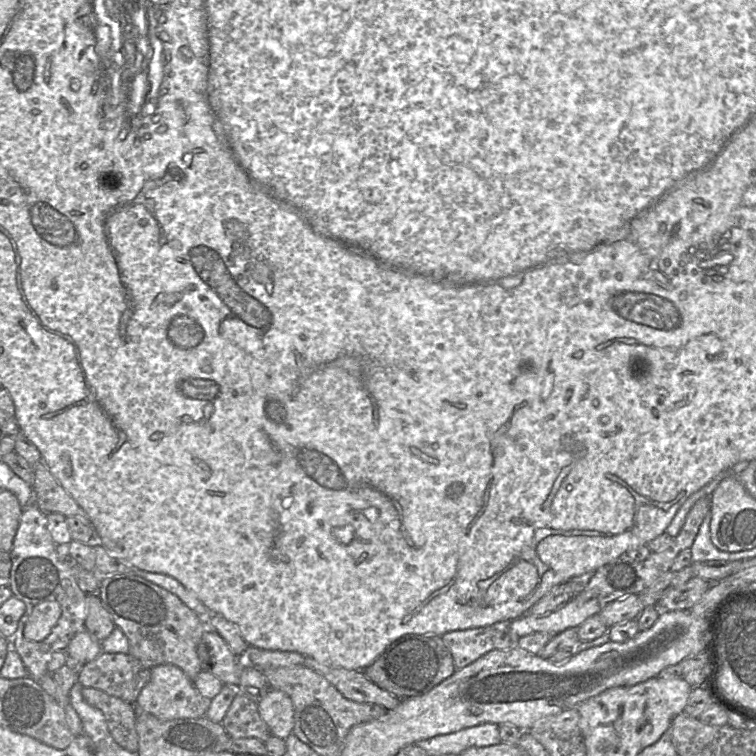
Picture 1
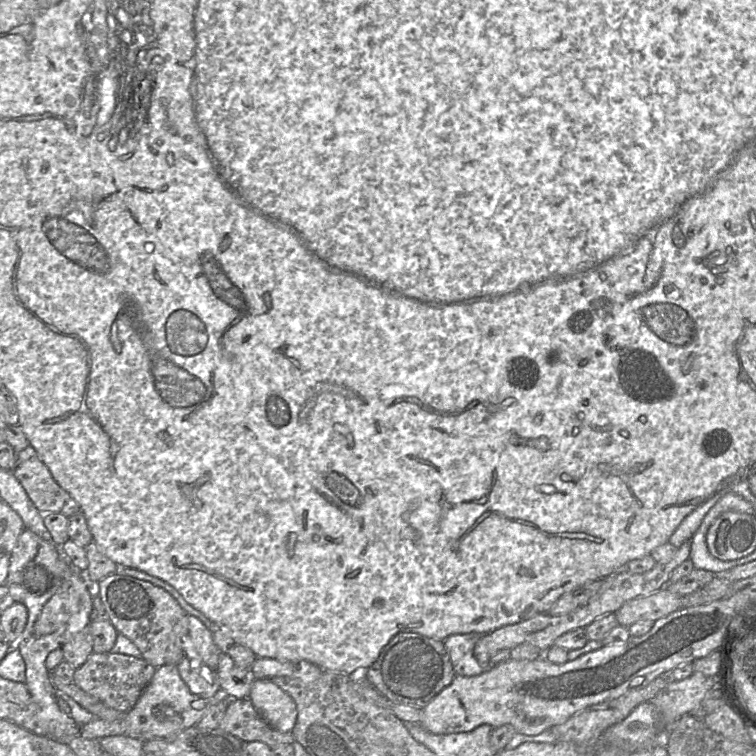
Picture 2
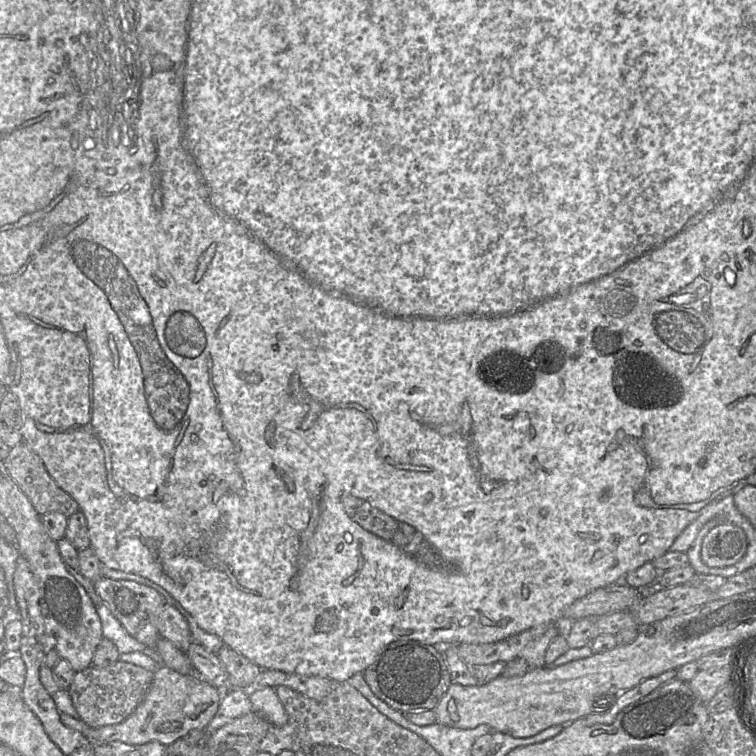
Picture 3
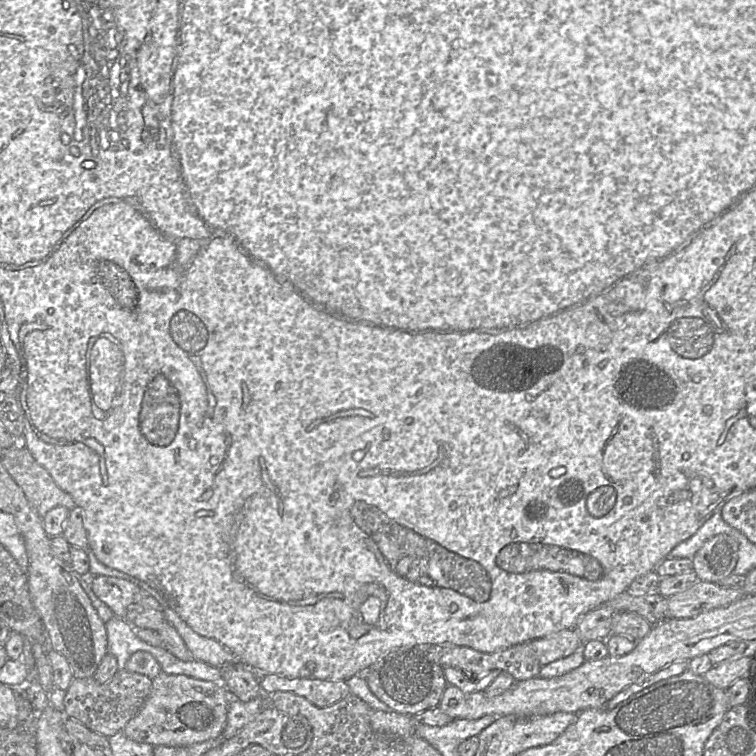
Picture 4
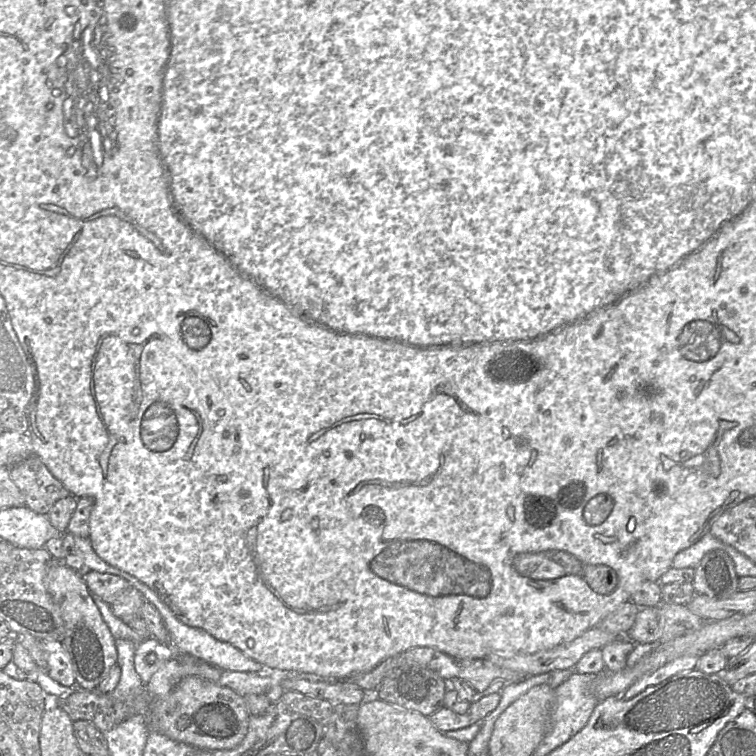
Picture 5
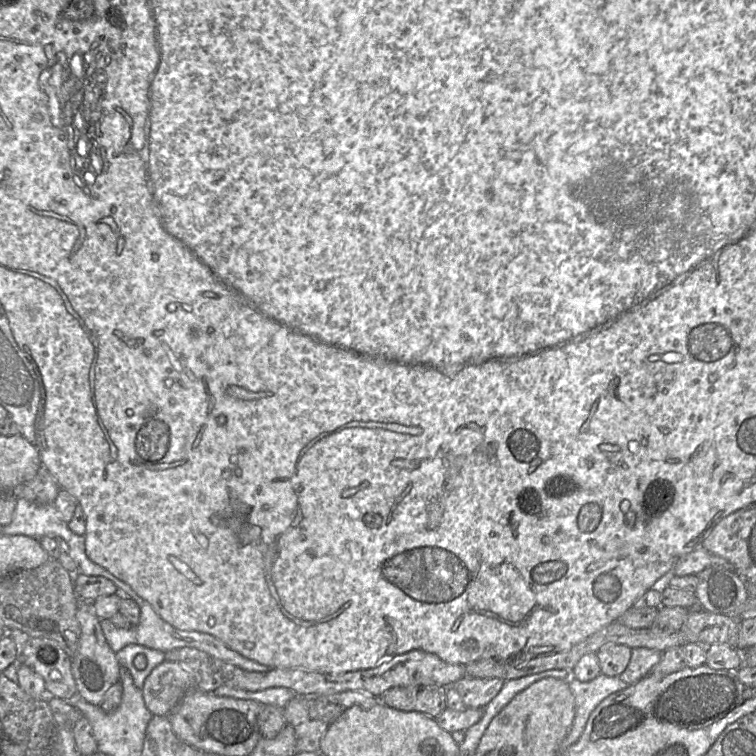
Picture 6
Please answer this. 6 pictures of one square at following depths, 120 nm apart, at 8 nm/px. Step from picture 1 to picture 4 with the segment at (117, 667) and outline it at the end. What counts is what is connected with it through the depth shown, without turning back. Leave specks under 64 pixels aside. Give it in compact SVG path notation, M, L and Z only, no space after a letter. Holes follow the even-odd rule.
M118 670L105 683L97 682L94 677L74 678L66 690L64 715L109 738L122 731L128 721L138 714L150 694L151 687L152 679L148 676L127 670Z

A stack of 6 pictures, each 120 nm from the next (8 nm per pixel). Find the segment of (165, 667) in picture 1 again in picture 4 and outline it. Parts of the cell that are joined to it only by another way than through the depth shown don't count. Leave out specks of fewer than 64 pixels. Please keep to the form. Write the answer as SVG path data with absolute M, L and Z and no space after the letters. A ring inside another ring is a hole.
M161 671L153 680L150 694L138 714L122 732L131 740L152 746L189 747L222 735L232 694L221 682L202 680Z

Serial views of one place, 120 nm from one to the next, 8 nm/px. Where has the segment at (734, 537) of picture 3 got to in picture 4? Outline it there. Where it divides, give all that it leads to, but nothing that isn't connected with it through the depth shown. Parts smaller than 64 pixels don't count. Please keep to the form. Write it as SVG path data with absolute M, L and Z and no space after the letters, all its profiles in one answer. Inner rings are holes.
M726 534L708 539L692 558L698 579L711 583L718 583L731 575L737 560L737 541Z

